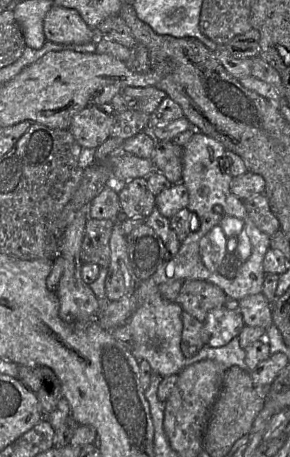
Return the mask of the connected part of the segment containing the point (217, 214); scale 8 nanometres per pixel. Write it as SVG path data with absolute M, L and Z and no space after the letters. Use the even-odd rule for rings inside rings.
M195 131L190 141L183 147L182 152L182 183L189 193L188 210L192 212L193 217L198 220L198 228L195 232L190 233L181 243L178 253L165 261L147 281L138 283L133 293L116 301L100 300L100 310L96 315L96 320L104 330L111 330L119 326L124 326L136 309L140 306L148 291L152 287L168 281L174 280L200 280L206 281L219 287L230 302L237 303L240 300L262 293L265 272L263 269L263 259L266 252L270 248L270 236L261 232L248 216L244 202L234 196L230 190L232 177L229 173L223 172L227 170L225 159L225 147L215 139ZM234 243L234 250L228 252L227 244ZM223 263L223 270L228 271L229 268L239 267L234 278L227 278L218 272Z

